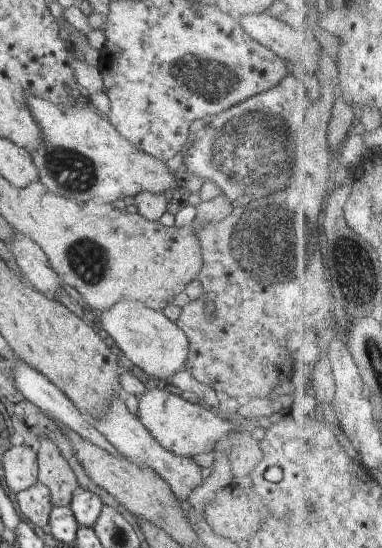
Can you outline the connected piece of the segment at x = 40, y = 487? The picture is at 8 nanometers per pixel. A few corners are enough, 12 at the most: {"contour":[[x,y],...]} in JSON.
{"contour":[[38,481],[16,493],[22,518],[41,529],[54,507],[48,488]]}

